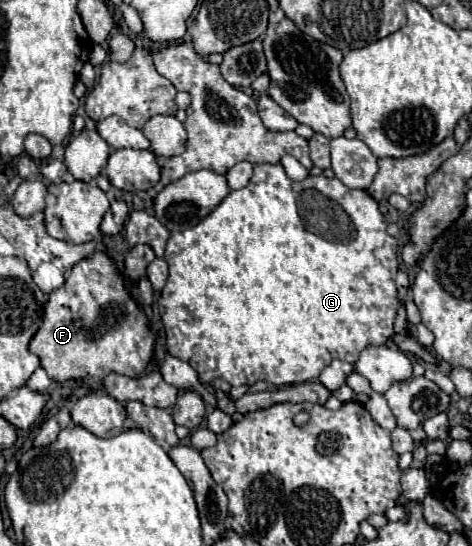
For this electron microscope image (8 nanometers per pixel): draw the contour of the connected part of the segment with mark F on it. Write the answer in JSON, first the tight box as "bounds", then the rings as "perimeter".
{"bounds":[30,252,156,382],"perimeter":[[[94,252],[90,258],[78,262],[68,274],[64,286],[54,290],[44,306],[44,322],[40,330],[30,340],[30,352],[42,362],[42,368],[54,382],[80,380],[86,376],[106,378],[106,374],[116,372],[130,378],[140,376],[152,354],[154,354],[156,334],[148,326],[144,310],[128,296],[122,274],[116,270],[114,262],[104,252]]]}

